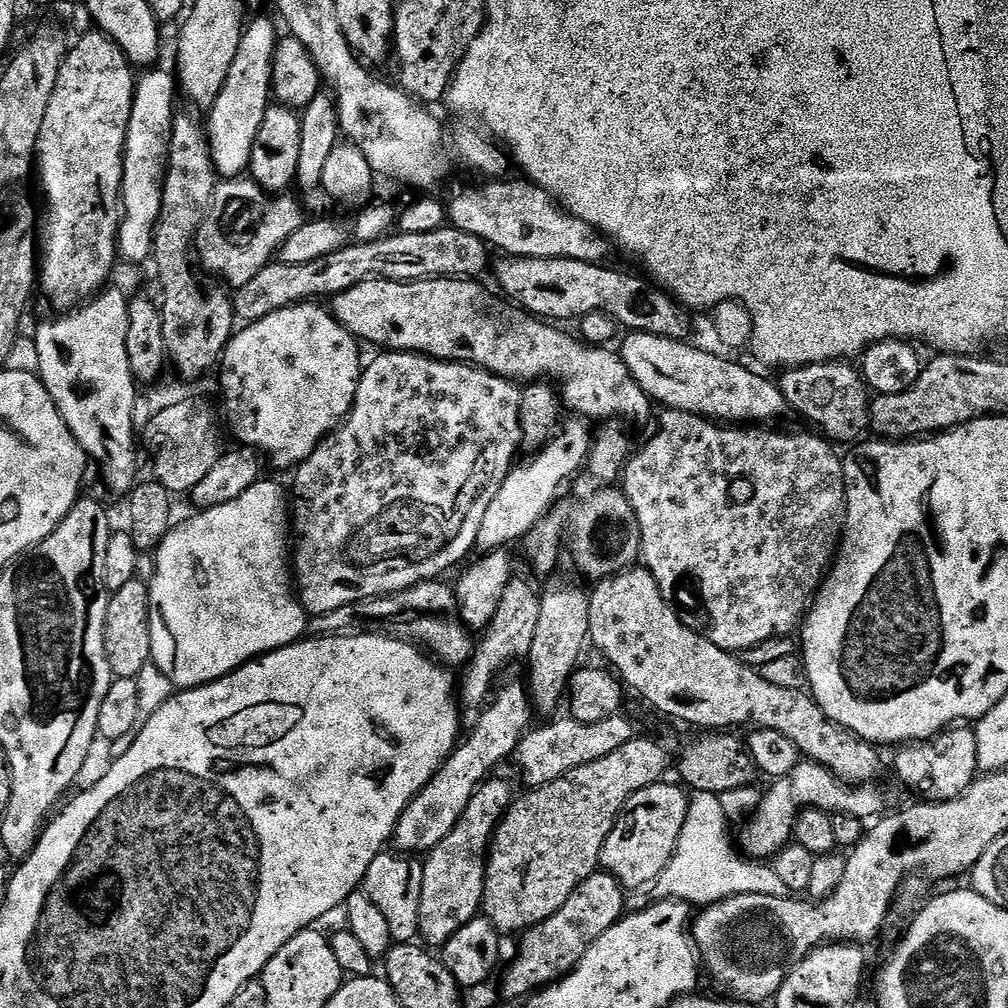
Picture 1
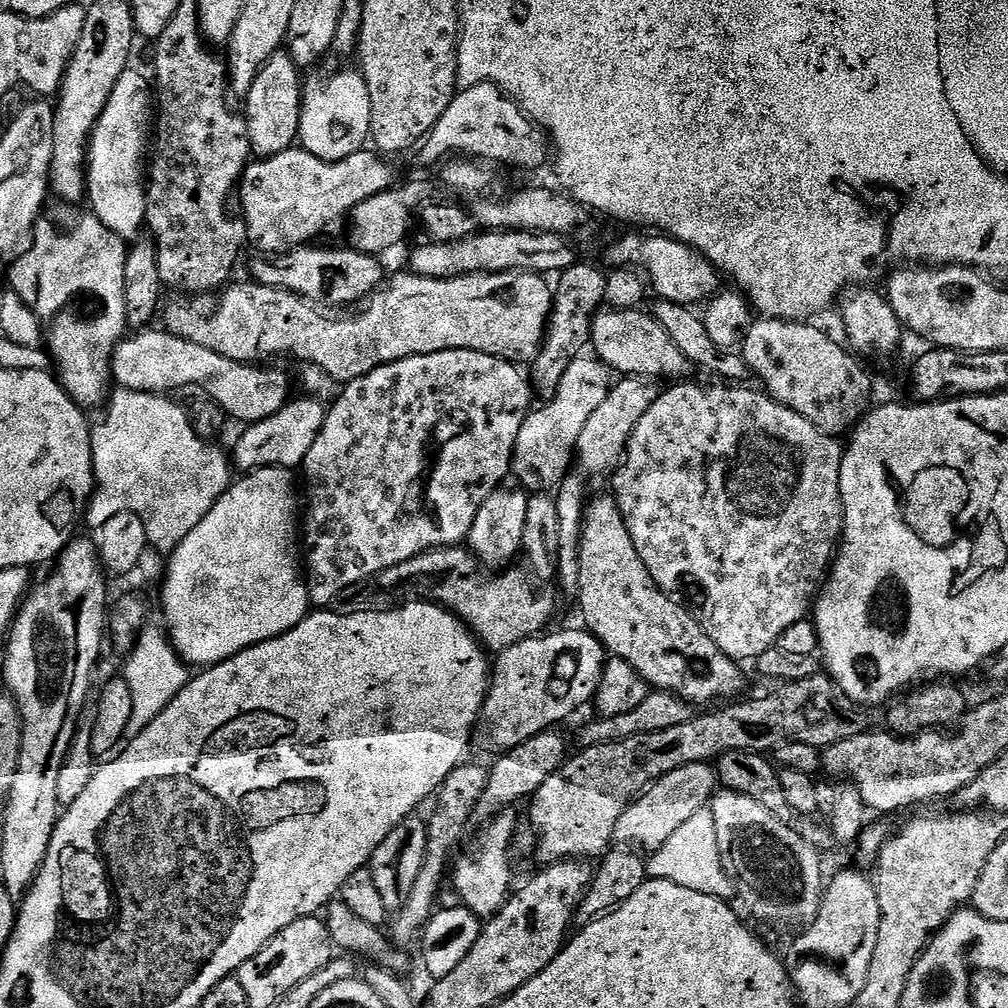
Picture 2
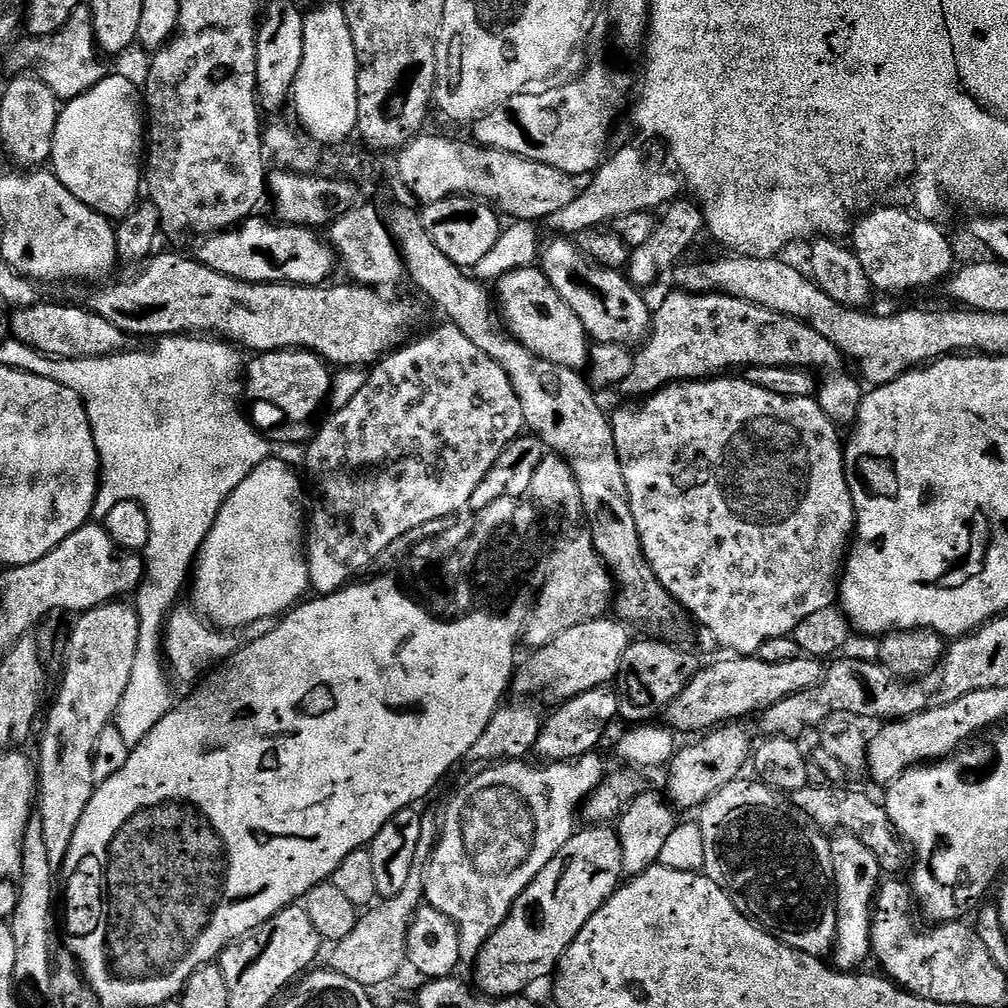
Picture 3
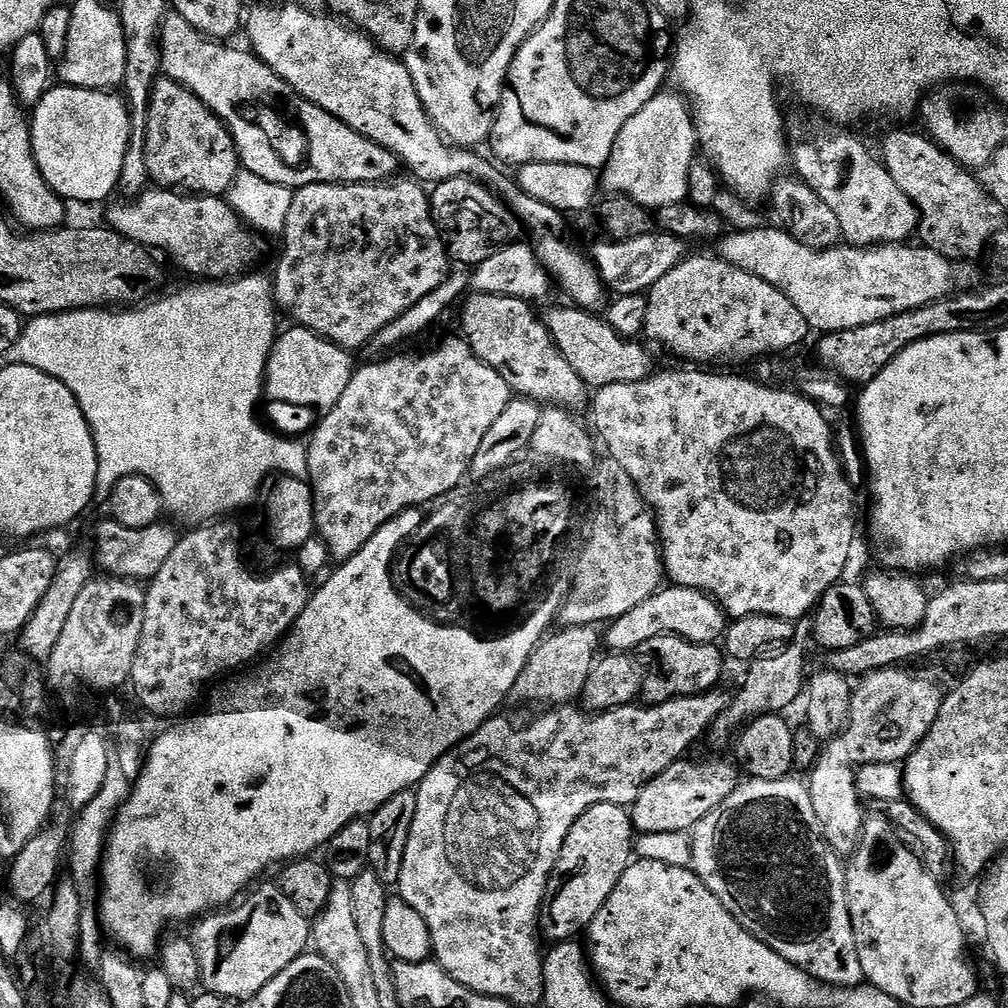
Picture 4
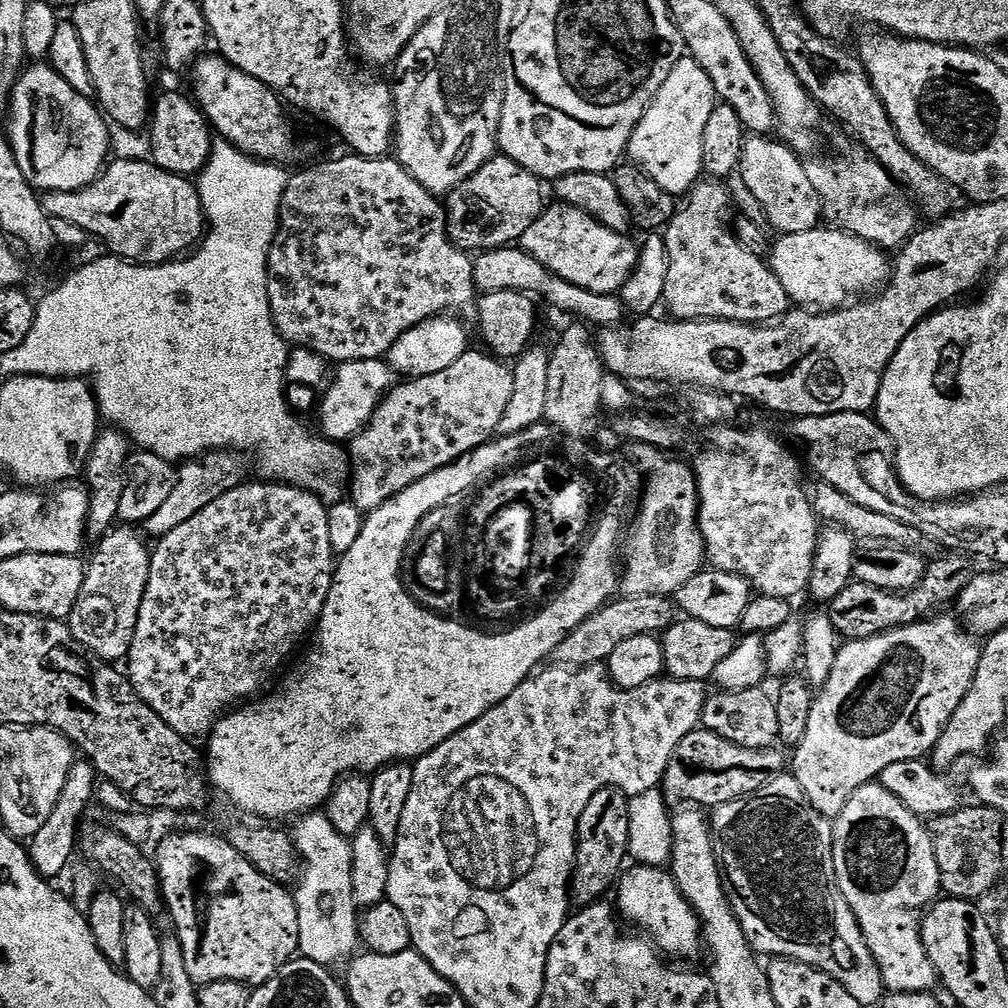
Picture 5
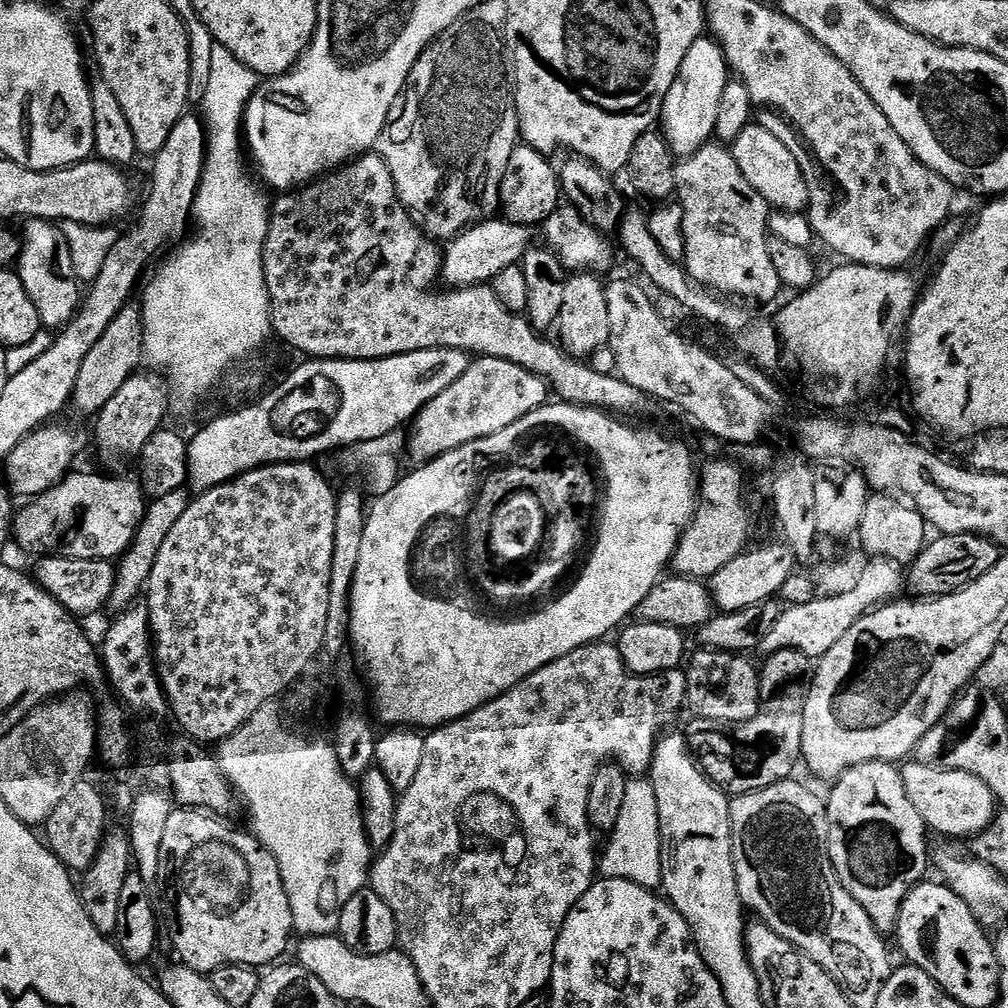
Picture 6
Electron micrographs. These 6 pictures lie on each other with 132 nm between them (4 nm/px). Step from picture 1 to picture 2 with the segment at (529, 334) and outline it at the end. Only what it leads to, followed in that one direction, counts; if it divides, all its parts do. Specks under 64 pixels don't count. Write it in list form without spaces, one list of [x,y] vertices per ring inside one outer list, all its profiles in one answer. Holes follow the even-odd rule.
[[[305,246],[295,248],[292,252],[281,252],[276,255],[260,254],[252,264],[251,279],[257,284],[271,288],[284,288],[295,296],[302,296],[317,305],[356,304],[367,301],[368,297],[384,283],[386,271],[371,252],[360,252],[358,249],[316,248]]]

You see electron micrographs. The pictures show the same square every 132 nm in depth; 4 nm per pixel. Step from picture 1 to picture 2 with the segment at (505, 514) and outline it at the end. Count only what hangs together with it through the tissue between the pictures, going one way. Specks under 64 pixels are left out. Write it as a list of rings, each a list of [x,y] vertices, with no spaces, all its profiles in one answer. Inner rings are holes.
[[[581,356],[570,364],[570,367],[562,376],[558,390],[546,406],[531,411],[522,424],[522,430],[518,434],[518,442],[515,443],[515,454],[512,456],[512,474],[522,482],[523,487],[530,492],[550,492],[557,489],[571,471],[577,440],[582,429],[586,426],[590,415],[598,410],[599,404],[608,395],[612,385],[612,372],[606,364],[597,357]]]

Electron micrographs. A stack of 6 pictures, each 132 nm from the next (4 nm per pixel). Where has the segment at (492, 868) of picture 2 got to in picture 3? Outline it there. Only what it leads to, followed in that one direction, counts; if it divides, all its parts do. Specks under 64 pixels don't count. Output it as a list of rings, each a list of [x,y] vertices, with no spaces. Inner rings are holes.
[[[589,754],[587,756],[579,756],[577,760],[557,760],[555,762],[539,762],[540,764],[528,763],[529,762],[525,762],[524,760],[506,760],[503,762],[493,763],[491,766],[481,767],[484,769],[482,769],[481,772],[477,774],[477,776],[470,777],[469,780],[466,781],[465,784],[462,785],[461,788],[458,789],[457,792],[454,793],[453,796],[445,802],[444,813],[439,813],[438,816],[438,823],[440,826],[440,837],[438,838],[438,842],[436,843],[436,849],[434,850],[434,854],[432,855],[432,860],[428,864],[428,867],[424,873],[424,898],[427,907],[433,908],[434,910],[438,910],[442,914],[446,914],[446,918],[450,918],[458,926],[458,934],[460,935],[460,937],[458,938],[458,946],[460,947],[461,961],[464,962],[475,961],[476,955],[479,954],[479,952],[482,950],[482,946],[490,938],[490,934],[494,934],[494,930],[498,930],[498,926],[502,926],[502,922],[506,922],[506,918],[510,914],[510,910],[514,906],[514,902],[522,894],[522,890],[526,890],[526,886],[530,886],[530,882],[534,882],[534,878],[538,878],[538,874],[542,874],[542,870],[546,866],[546,862],[550,862],[550,858],[554,858],[554,854],[558,854],[558,850],[562,850],[562,846],[566,846],[566,842],[577,831],[578,823],[576,824],[576,816],[578,820],[578,813],[581,811],[584,801],[587,800],[590,793],[592,793],[593,790],[597,788],[600,783],[602,783],[602,781],[604,781],[606,775],[606,767],[604,768],[604,760],[602,757],[600,757],[600,754]]]

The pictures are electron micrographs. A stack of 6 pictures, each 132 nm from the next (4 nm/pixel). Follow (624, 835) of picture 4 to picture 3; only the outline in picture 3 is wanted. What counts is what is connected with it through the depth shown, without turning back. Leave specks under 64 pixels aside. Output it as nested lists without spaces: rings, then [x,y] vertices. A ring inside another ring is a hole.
[[[581,827],[566,842],[566,846],[562,846],[562,850],[558,850],[558,854],[554,854],[554,858],[546,862],[542,874],[538,874],[538,878],[534,878],[534,882],[530,882],[530,886],[522,890],[506,922],[502,922],[502,926],[498,926],[494,934],[490,934],[490,938],[476,955],[475,987],[489,998],[507,998],[527,993],[526,990],[531,984],[536,984],[547,976],[549,979],[555,973],[568,947],[574,942],[574,938],[578,938],[582,926],[586,926],[586,922],[594,918],[594,914],[616,893],[624,879],[622,846],[615,827]]]

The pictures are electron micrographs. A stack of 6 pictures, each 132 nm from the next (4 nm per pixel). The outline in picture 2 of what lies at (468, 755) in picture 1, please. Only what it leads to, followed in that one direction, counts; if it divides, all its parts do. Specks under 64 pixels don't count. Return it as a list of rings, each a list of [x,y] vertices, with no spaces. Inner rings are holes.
[[[577,628],[531,636],[495,657],[488,697],[476,722],[477,745],[480,743],[491,754],[509,752],[539,732],[560,726],[556,724],[574,715],[583,704],[593,703],[604,673],[606,651],[597,636]]]

